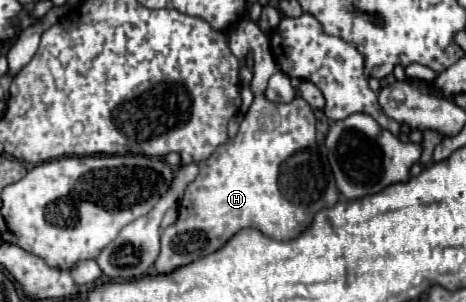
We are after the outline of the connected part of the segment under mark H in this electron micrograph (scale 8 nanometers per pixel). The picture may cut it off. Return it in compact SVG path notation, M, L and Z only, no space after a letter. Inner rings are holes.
M243 19L237 25L237 29L229 35L229 47L233 55L239 58L245 57L249 52L253 53L253 61L255 61L253 81L251 81L253 103L239 127L237 137L229 139L227 145L221 145L219 149L215 149L215 153L209 159L197 163L199 175L187 187L185 197L179 203L177 223L173 223L161 233L161 253L155 261L157 275L167 275L179 267L185 267L201 257L207 257L219 251L241 229L249 229L249 227L259 229L263 235L275 241L295 239L311 225L319 209L331 207L339 199L333 173L323 167L323 159L317 149L317 141L315 141L317 121L315 121L313 109L299 95L295 97L293 103L271 103L265 97L267 79L277 71L269 37L261 31L261 27L255 21Z

